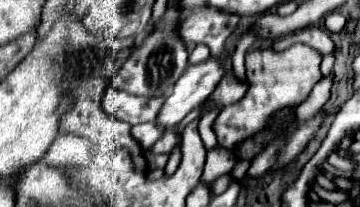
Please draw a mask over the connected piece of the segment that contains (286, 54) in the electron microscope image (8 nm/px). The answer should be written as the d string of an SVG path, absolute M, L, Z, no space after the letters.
M293 44L283 52L273 52L273 50L247 52L245 68L247 68L249 90L243 96L243 102L235 106L227 106L227 110L221 110L219 116L215 118L213 130L217 134L219 146L223 144L223 148L231 150L243 144L245 140L255 138L257 134L269 130L275 112L285 108L297 110L297 106L309 98L313 86L323 78L319 68L321 60L323 56L307 44Z

